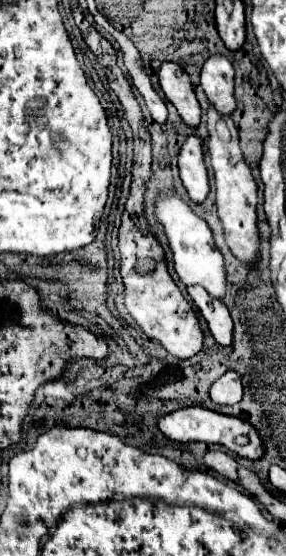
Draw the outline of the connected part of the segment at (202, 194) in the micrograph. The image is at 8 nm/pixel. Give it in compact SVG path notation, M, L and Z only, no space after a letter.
M188 135L184 145L178 153L178 169L180 179L194 203L202 203L210 191L204 155L202 155L202 141L198 135Z

